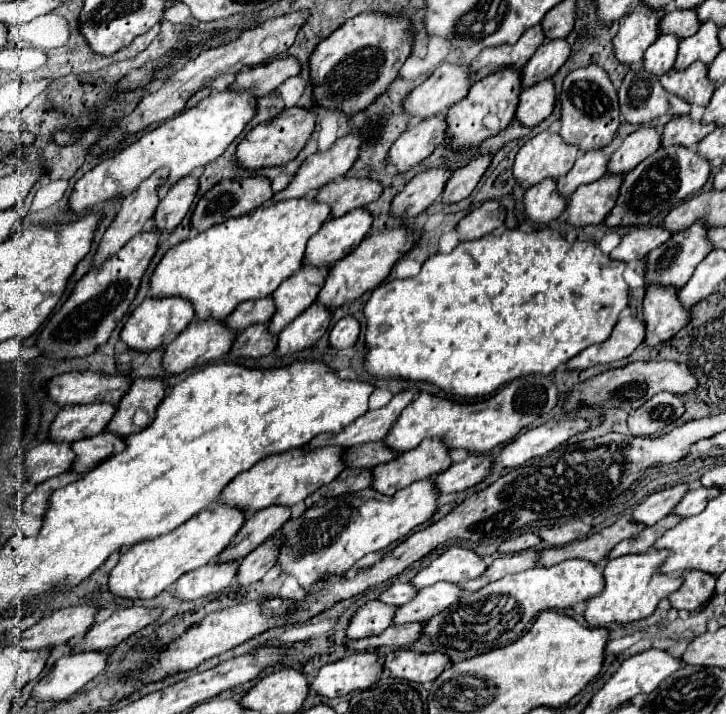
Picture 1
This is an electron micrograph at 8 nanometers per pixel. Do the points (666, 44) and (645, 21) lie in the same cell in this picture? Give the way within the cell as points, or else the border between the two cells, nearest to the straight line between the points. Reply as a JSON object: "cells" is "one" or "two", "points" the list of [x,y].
{"cells":"two","points":[[642,65],[644,53],[661,34]]}

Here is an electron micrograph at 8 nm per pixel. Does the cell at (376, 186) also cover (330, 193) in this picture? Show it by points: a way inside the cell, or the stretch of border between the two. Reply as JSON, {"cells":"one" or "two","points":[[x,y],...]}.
{"cells":"one","points":[[332,192]]}

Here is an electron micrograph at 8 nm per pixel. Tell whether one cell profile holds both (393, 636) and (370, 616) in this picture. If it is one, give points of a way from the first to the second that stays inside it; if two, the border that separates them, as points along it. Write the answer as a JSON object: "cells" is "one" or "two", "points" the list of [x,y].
{"cells":"two","points":[[349,640],[365,639],[366,637],[380,635],[382,631],[385,631],[390,625],[392,625]]}

